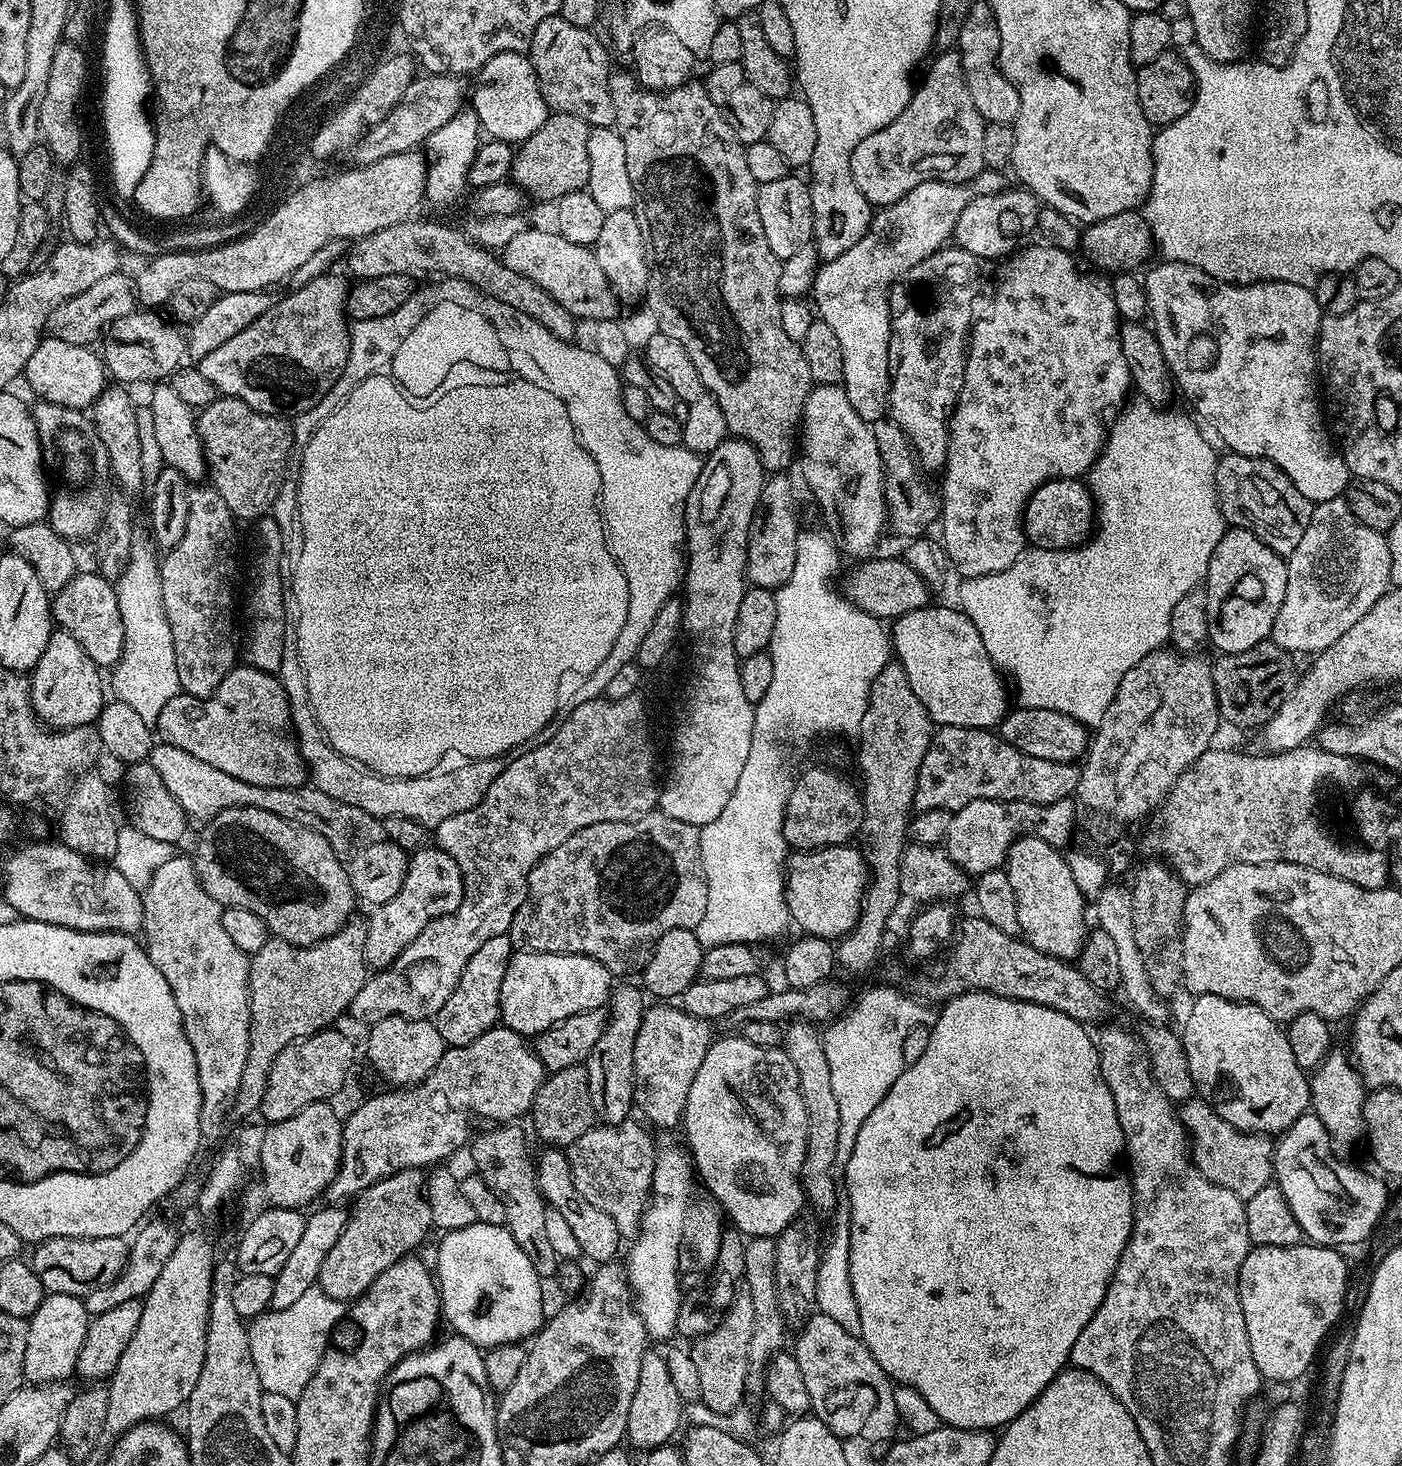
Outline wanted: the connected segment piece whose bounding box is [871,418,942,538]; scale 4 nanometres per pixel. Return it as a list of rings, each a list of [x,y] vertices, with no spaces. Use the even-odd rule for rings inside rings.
[[[881,418],[871,425],[876,435],[878,454],[882,458],[884,467],[884,497],[888,507],[887,527],[892,528],[903,538],[920,538],[932,523],[939,521],[942,516],[942,500],[927,484],[925,473],[916,462],[916,454],[906,434],[895,424],[891,418]]]

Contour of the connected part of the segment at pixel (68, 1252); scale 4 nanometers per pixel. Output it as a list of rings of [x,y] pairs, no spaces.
[[[63,1236],[41,1240],[35,1245],[36,1253],[30,1256],[33,1270],[38,1274],[45,1293],[65,1292],[71,1296],[85,1297],[95,1288],[114,1282],[128,1265],[129,1241],[123,1236],[110,1238],[82,1238]]]

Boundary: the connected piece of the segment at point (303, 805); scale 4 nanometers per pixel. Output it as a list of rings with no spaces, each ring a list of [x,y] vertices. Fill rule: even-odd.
[[[163,742],[157,743],[153,747],[150,762],[154,766],[154,770],[158,770],[158,775],[162,778],[162,782],[165,783],[166,789],[170,790],[170,794],[178,800],[178,805],[182,806],[182,810],[185,811],[185,818],[188,819],[189,825],[192,826],[208,824],[219,812],[230,810],[231,808],[270,810],[270,814],[278,814],[278,818],[301,824],[318,834],[322,834],[322,838],[326,838],[326,842],[330,842],[336,857],[345,862],[352,861],[358,854],[362,854],[362,850],[366,850],[369,846],[374,846],[374,842],[382,842],[386,839],[386,832],[384,832],[385,821],[381,817],[366,814],[366,810],[358,810],[358,806],[350,806],[346,802],[338,802],[338,798],[330,798],[330,794],[318,790],[315,786],[302,788],[254,786],[250,782],[242,782],[242,778],[234,778],[231,774],[226,774],[214,766],[209,766],[207,762],[194,758],[194,754],[186,754],[186,750],[178,750],[178,746],[170,746]]]

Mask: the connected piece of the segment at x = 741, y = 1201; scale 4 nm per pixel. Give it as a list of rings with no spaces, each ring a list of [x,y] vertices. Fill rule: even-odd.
[[[732,1034],[725,1040],[717,1039],[708,1048],[706,1058],[702,1058],[702,1066],[698,1066],[698,1074],[694,1074],[694,1082],[690,1082],[690,1094],[686,1098],[682,1129],[688,1139],[687,1151],[692,1157],[695,1175],[708,1187],[708,1192],[720,1203],[720,1208],[729,1216],[731,1227],[745,1237],[770,1236],[777,1237],[794,1217],[800,1215],[805,1207],[804,1190],[800,1186],[800,1171],[806,1158],[806,1105],[802,1103],[802,1090],[798,1082],[798,1070],[794,1070],[794,1062],[780,1048],[763,1048],[746,1042],[739,1034]]]

